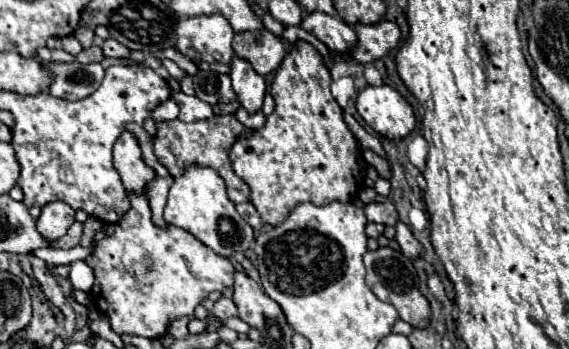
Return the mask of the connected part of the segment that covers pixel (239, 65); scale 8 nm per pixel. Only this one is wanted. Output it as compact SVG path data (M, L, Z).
M235 57L231 61L231 81L233 89L237 93L237 101L247 109L247 111L257 111L263 105L265 97L265 77L259 75L253 65L241 57Z

